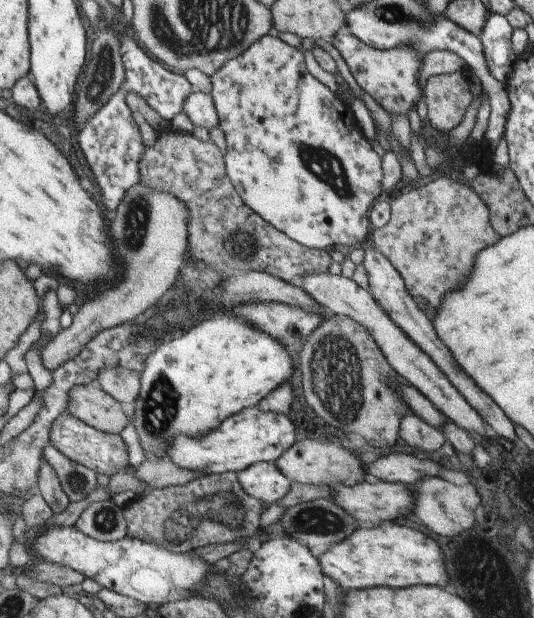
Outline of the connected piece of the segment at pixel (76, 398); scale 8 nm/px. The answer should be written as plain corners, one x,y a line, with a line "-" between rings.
79,385
69,393
69,412
103,432
118,434
129,425
129,410
101,385

